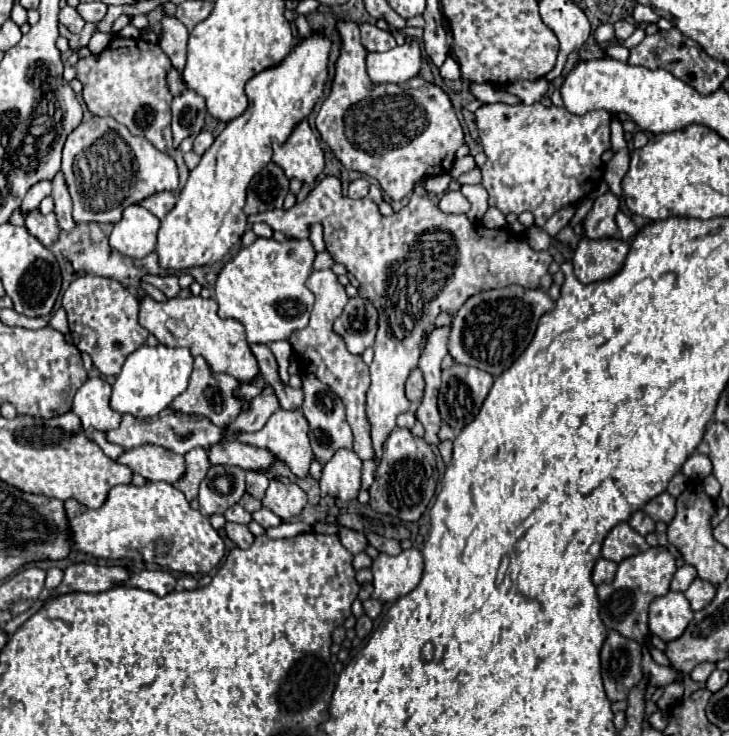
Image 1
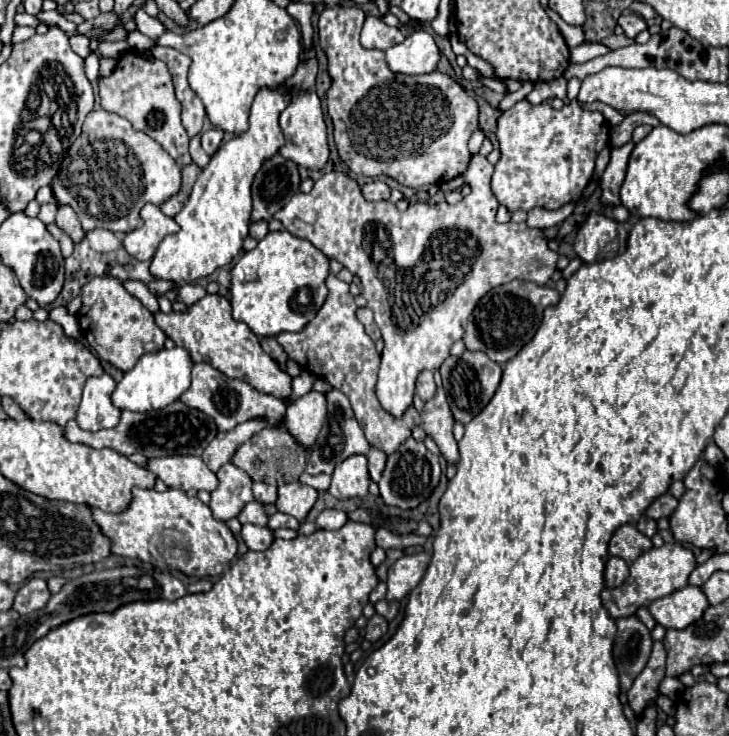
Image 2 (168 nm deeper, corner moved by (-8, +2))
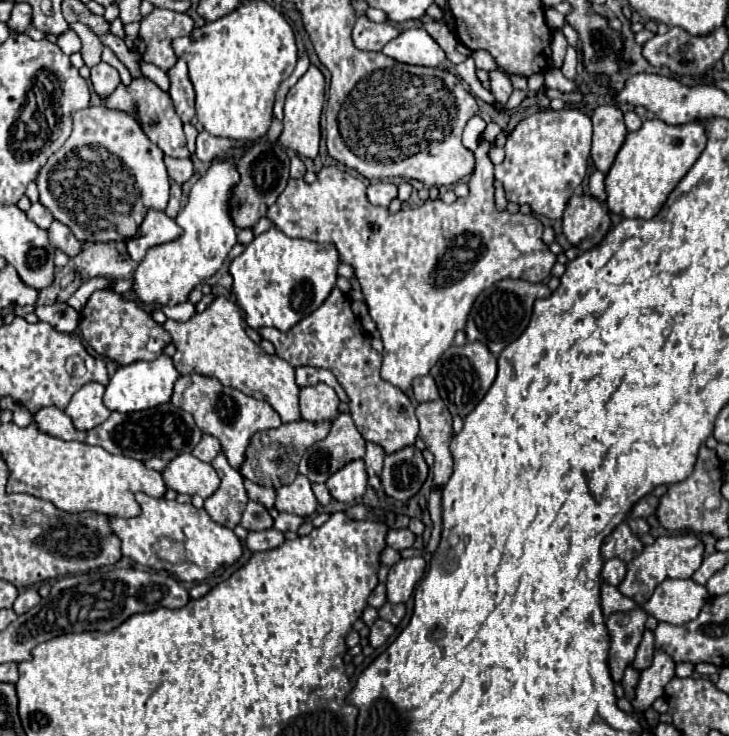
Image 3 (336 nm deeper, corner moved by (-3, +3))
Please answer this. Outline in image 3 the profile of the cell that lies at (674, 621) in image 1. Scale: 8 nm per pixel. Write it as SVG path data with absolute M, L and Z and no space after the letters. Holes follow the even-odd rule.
M666 578L660 582L644 604L644 610L660 622L686 624L698 616L702 604L709 600L705 585L696 584L692 578L674 580Z

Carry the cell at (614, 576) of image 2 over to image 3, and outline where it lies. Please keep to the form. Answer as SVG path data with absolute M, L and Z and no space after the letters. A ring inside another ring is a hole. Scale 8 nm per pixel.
M610 558L604 562L604 568L602 568L602 578L604 582L612 584L612 586L618 586L626 576L626 562L620 560L620 558Z

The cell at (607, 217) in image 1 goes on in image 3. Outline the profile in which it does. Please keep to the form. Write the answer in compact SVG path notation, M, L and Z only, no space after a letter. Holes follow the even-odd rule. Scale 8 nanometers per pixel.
M602 104L592 112L590 118L594 126L590 156L594 160L594 166L606 174L628 134L624 126L624 112L618 106Z

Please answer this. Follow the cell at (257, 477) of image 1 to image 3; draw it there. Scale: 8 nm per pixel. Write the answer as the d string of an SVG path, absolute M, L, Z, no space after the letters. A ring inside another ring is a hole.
M244 478L244 488L246 488L250 500L264 504L268 510L274 506L274 488L266 488L266 486L254 484L248 478Z

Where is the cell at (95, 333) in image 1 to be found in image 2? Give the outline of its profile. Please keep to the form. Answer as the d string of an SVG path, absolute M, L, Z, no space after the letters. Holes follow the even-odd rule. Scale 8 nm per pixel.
M93 277L89 283L81 287L81 309L77 311L79 327L89 341L91 349L99 359L109 361L119 371L129 371L137 363L137 359L147 352L148 343L157 343L163 347L167 339L165 333L155 325L153 313L141 305L137 297L133 297L121 279L115 277Z

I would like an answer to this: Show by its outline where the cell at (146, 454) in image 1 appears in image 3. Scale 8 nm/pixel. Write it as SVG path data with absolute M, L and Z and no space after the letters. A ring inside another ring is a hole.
M192 454L176 456L166 466L166 472L162 472L162 476L166 486L176 490L178 494L198 494L204 500L210 498L220 486L216 470L210 464L194 458Z

